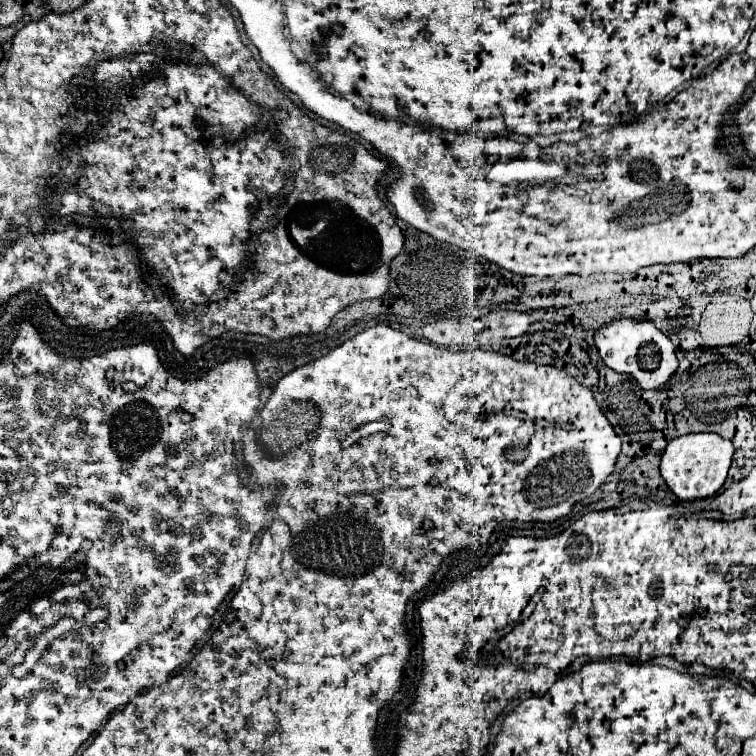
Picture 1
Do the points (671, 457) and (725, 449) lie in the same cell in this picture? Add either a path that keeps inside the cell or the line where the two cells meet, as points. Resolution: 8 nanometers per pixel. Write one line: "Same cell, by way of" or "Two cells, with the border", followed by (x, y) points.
Same cell, by way of (683, 454)

